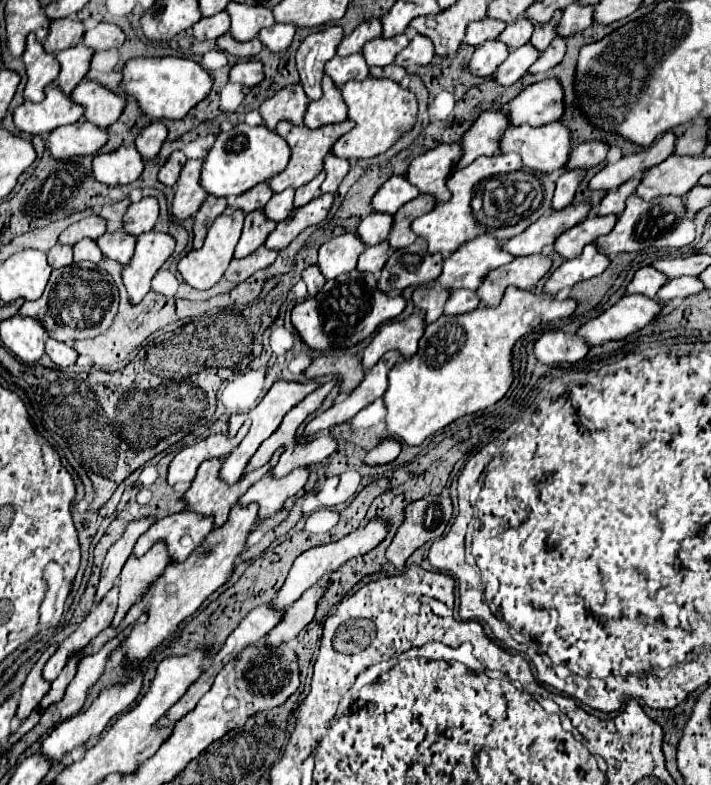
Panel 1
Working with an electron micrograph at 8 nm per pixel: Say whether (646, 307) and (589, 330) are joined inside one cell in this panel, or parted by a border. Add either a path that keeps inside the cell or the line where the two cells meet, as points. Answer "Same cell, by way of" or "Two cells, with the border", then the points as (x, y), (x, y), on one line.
Same cell, by way of (643, 317)

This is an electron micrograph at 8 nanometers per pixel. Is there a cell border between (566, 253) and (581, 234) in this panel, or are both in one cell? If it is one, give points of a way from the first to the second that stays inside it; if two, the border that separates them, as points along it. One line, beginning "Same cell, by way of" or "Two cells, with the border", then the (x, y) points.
Same cell, by way of (575, 244)

